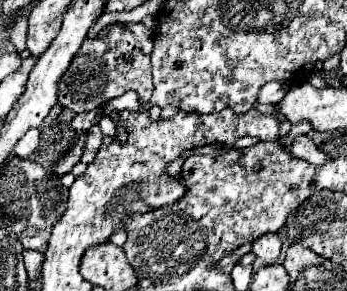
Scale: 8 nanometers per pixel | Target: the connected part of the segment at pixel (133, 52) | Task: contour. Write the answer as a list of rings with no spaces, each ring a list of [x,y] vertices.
[[[113,25],[105,39],[85,39],[77,55],[73,57],[67,73],[59,83],[59,105],[71,109],[73,113],[85,113],[97,109],[101,103],[123,95],[125,91],[137,91],[139,103],[147,103],[153,93],[151,83],[151,61],[149,55],[141,51],[139,39],[123,29],[121,25]]]

